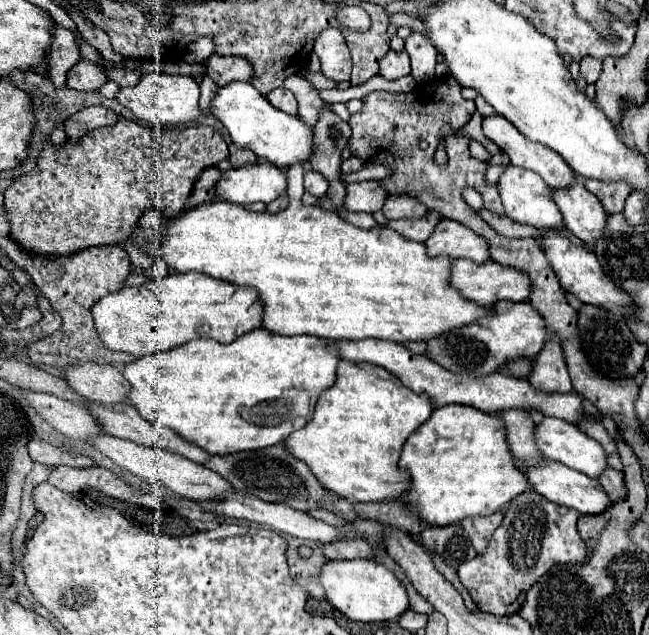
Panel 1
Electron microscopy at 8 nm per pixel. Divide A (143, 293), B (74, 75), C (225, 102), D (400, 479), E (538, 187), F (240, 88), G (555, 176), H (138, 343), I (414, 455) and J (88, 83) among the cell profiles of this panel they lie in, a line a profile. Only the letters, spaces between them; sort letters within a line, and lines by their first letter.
A H
B J
C F
D
E
G
I

